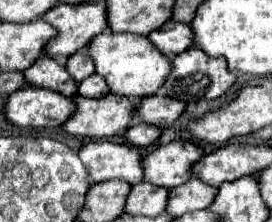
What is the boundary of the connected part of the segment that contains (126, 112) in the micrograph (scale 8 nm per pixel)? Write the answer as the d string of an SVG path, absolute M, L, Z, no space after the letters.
M107 94L105 98L73 98L77 112L63 124L63 128L81 138L109 138L125 132L133 120L133 106L129 98Z

